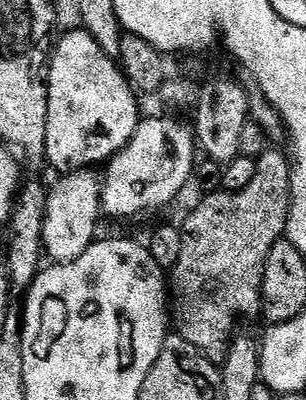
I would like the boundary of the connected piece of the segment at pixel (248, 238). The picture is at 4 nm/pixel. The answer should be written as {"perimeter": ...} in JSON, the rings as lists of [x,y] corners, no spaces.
{"perimeter":[[[285,150],[282,151],[266,151],[262,156],[257,156],[256,177],[252,179],[250,184],[242,191],[233,193],[221,193],[222,195],[210,195],[190,216],[186,219],[186,227],[184,226],[184,249],[180,253],[180,261],[172,269],[172,274],[168,279],[168,295],[172,300],[172,327],[177,334],[182,336],[184,341],[188,341],[192,345],[196,345],[196,349],[200,349],[200,353],[204,353],[204,357],[208,357],[215,365],[221,365],[226,362],[226,355],[230,352],[231,340],[236,334],[234,326],[238,323],[241,315],[262,315],[262,282],[264,281],[265,265],[268,261],[268,253],[274,246],[283,242],[286,234],[286,222],[290,213],[290,161]]]}

